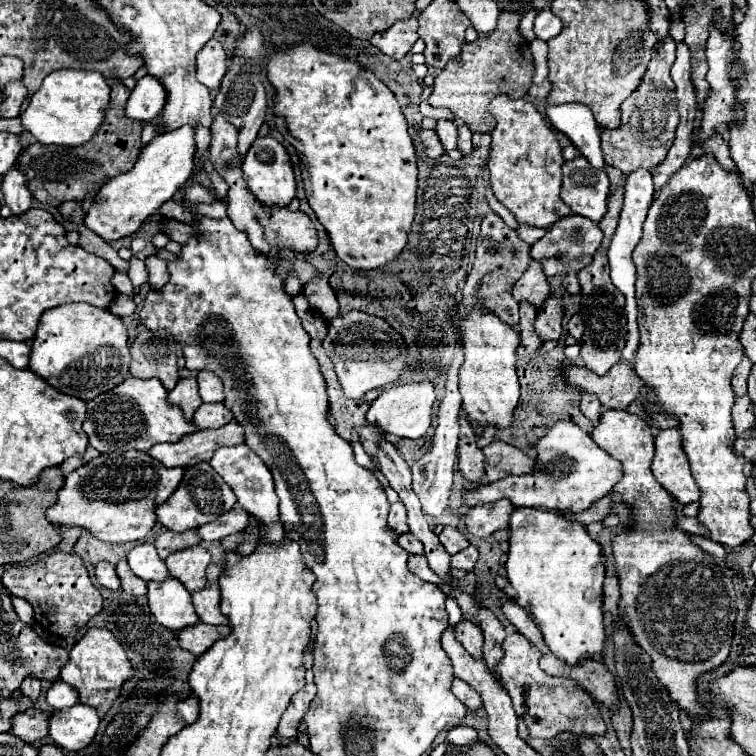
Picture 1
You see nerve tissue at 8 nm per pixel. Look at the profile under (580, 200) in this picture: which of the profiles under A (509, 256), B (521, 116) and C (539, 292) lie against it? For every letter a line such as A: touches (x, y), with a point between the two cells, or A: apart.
A: apart
B: touches (560, 189)
C: apart

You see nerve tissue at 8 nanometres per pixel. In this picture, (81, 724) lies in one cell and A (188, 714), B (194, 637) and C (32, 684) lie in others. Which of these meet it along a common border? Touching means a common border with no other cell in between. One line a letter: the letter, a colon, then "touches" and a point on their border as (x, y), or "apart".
A: apart
B: apart
C: apart

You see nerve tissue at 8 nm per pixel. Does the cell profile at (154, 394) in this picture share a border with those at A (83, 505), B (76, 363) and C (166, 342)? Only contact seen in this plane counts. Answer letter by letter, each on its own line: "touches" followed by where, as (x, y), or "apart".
A: touches (124, 451)
B: touches (108, 389)
C: touches (149, 378)

